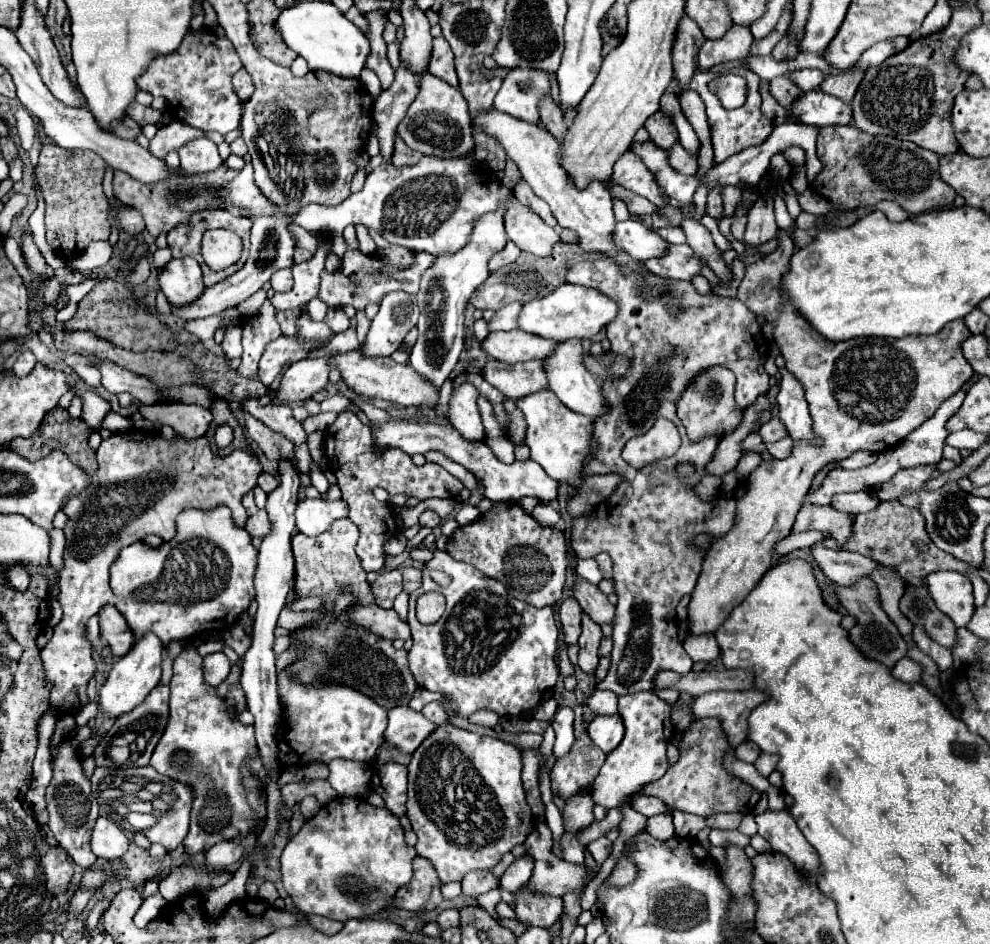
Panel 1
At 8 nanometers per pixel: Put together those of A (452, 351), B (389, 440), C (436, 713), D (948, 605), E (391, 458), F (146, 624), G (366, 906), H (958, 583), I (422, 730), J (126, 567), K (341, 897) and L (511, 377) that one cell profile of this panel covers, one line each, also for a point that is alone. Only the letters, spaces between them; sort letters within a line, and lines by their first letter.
A
B
C
D H
E
F J
G K
I
L

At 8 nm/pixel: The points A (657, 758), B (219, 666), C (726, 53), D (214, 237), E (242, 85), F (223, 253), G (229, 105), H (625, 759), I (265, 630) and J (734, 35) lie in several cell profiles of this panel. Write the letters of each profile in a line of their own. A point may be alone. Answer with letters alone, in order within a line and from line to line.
A H
B
C J
D F
E
G
I

